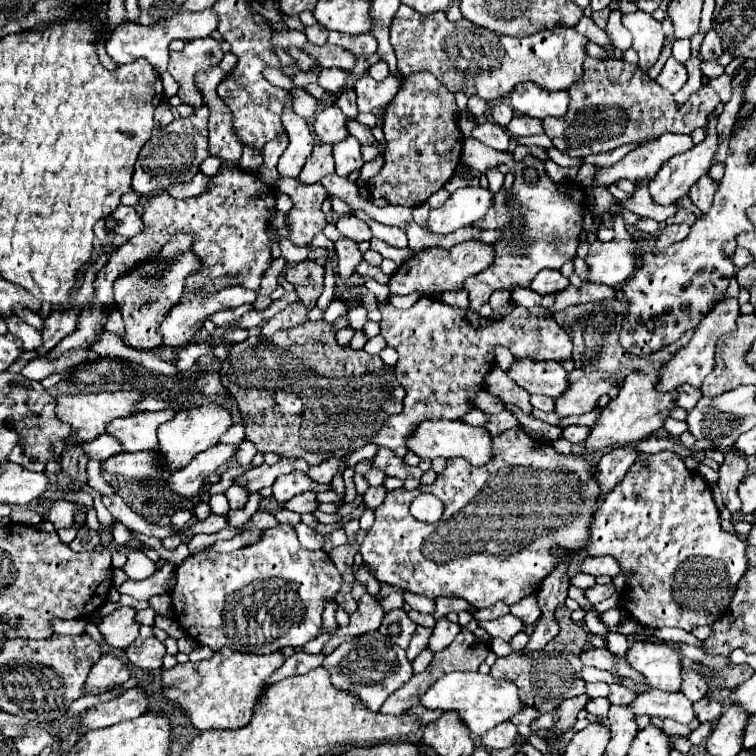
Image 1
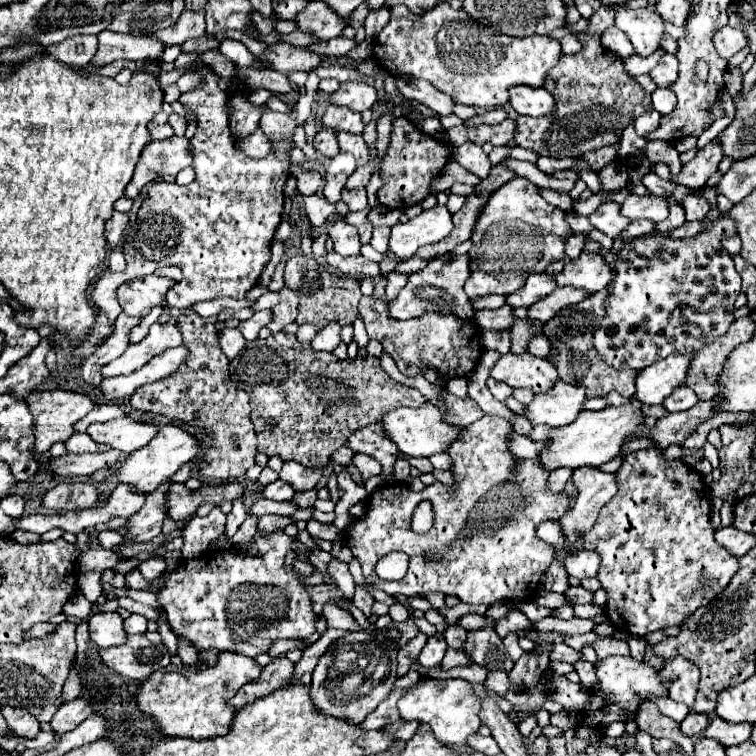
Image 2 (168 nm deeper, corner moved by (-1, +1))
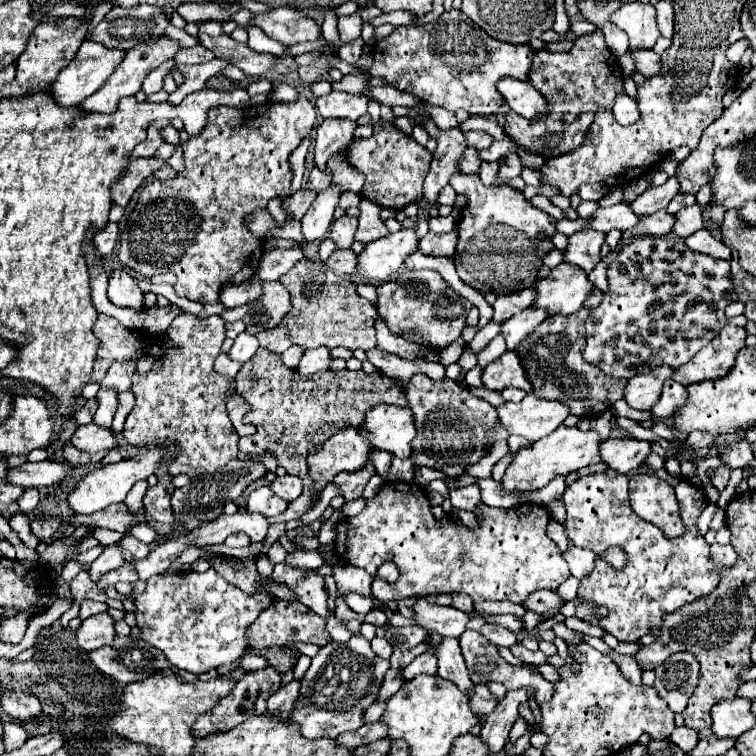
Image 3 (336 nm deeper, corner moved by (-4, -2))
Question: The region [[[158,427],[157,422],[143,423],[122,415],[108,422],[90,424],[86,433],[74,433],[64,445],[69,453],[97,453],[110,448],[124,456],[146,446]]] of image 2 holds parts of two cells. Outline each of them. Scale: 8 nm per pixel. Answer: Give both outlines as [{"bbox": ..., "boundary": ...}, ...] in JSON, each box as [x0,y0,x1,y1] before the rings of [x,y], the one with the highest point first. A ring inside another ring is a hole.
[{"bbox":[86,415,159,456],"boundary":[[[122,415],[108,422],[90,424],[86,430],[95,442],[119,451],[121,456],[146,446],[157,434],[159,424],[143,423]]]},{"bbox":[64,433,104,453],"boundary":[[[74,433],[64,442],[65,448],[69,453],[97,453],[104,451],[104,445],[99,445],[86,433]]]}]

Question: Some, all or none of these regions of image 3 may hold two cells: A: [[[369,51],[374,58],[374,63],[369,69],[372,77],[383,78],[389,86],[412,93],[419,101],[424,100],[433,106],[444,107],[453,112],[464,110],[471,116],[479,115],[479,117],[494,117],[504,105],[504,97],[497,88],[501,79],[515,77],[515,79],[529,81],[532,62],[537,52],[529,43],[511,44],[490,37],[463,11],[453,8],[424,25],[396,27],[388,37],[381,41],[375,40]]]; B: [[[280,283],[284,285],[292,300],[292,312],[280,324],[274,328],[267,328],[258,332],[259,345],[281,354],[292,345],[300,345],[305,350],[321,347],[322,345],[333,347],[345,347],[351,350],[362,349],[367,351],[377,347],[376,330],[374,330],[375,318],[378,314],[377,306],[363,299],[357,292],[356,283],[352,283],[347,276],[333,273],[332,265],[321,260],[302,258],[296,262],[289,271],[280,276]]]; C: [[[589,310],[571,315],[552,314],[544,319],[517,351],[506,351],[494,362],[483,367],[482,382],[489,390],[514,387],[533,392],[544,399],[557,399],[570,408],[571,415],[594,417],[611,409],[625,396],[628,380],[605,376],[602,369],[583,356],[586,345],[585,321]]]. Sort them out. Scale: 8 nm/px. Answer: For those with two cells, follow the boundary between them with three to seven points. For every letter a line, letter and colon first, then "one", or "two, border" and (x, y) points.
A: one
B: one
C: two, border (516, 352), (519, 354), (519, 359), (534, 387), (533, 391)

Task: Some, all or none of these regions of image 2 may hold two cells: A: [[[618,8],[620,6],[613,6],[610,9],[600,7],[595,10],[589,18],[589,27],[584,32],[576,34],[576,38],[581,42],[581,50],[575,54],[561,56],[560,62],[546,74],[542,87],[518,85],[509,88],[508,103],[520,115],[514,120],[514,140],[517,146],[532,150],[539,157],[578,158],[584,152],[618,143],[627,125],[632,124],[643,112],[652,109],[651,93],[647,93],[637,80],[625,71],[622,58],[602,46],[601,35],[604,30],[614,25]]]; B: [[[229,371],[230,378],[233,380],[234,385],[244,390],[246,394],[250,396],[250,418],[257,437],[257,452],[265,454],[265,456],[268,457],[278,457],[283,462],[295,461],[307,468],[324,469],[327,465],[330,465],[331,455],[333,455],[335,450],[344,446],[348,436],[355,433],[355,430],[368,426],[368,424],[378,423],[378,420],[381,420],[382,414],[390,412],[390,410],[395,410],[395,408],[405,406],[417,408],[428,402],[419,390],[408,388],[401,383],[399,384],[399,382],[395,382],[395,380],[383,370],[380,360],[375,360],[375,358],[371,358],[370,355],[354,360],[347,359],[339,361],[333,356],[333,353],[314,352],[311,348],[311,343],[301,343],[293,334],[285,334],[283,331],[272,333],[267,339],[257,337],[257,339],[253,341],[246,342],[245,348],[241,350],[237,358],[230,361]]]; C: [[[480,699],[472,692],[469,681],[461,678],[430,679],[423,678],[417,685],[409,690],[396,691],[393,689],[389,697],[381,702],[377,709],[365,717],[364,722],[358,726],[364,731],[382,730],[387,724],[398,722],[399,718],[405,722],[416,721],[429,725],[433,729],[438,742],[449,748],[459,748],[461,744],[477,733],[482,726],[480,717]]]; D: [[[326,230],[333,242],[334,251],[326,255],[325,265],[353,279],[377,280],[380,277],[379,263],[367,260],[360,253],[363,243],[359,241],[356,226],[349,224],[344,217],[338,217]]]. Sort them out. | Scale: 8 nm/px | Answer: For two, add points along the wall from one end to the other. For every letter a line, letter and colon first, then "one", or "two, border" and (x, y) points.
A: two, border (541, 87), (544, 87), (552, 95), (554, 101), (552, 111), (537, 117), (520, 115)
B: one
C: two, border (404, 691), (397, 698), (395, 704), (400, 717)
D: two, border (334, 251), (343, 256), (360, 253)

